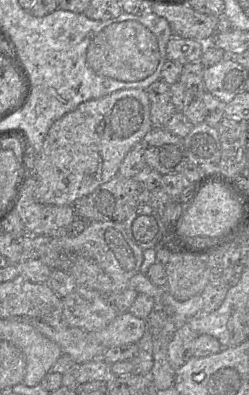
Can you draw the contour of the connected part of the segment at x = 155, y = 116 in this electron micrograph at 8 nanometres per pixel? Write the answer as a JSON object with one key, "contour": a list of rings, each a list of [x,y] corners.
{"contour":[[[157,80],[147,89],[150,104],[150,120],[152,128],[165,128],[176,112],[171,99],[170,85],[163,80]]]}

